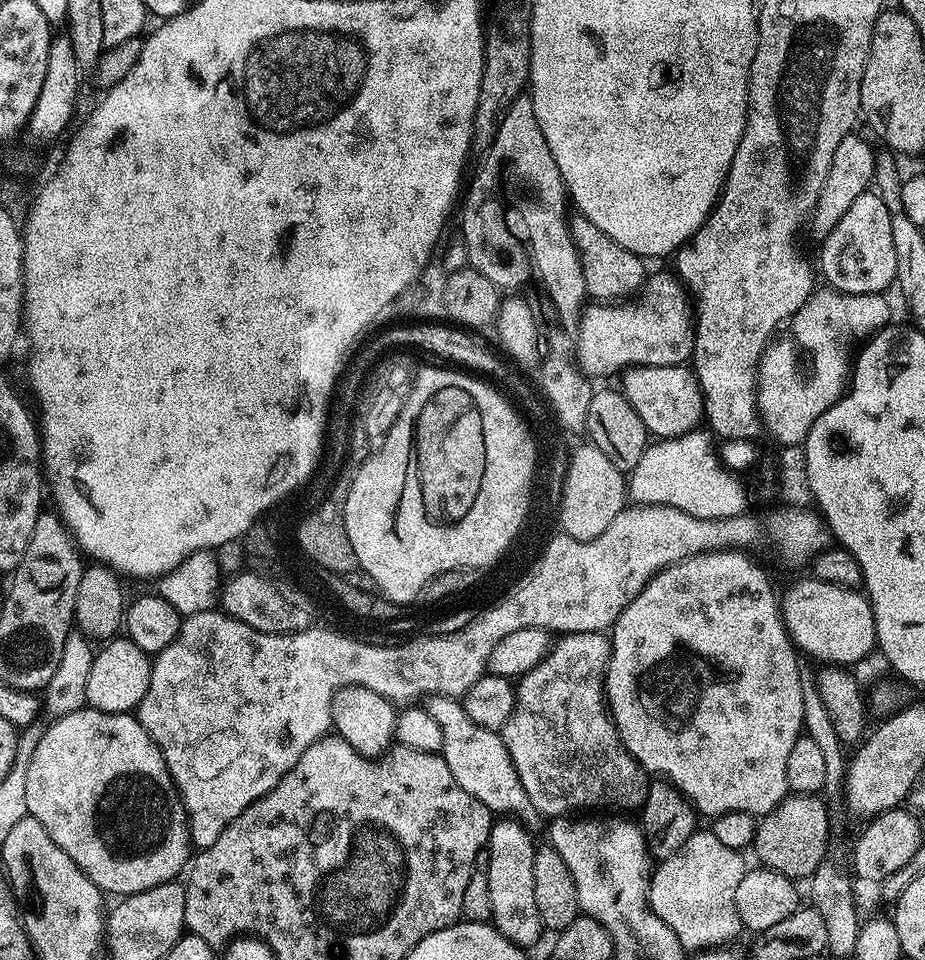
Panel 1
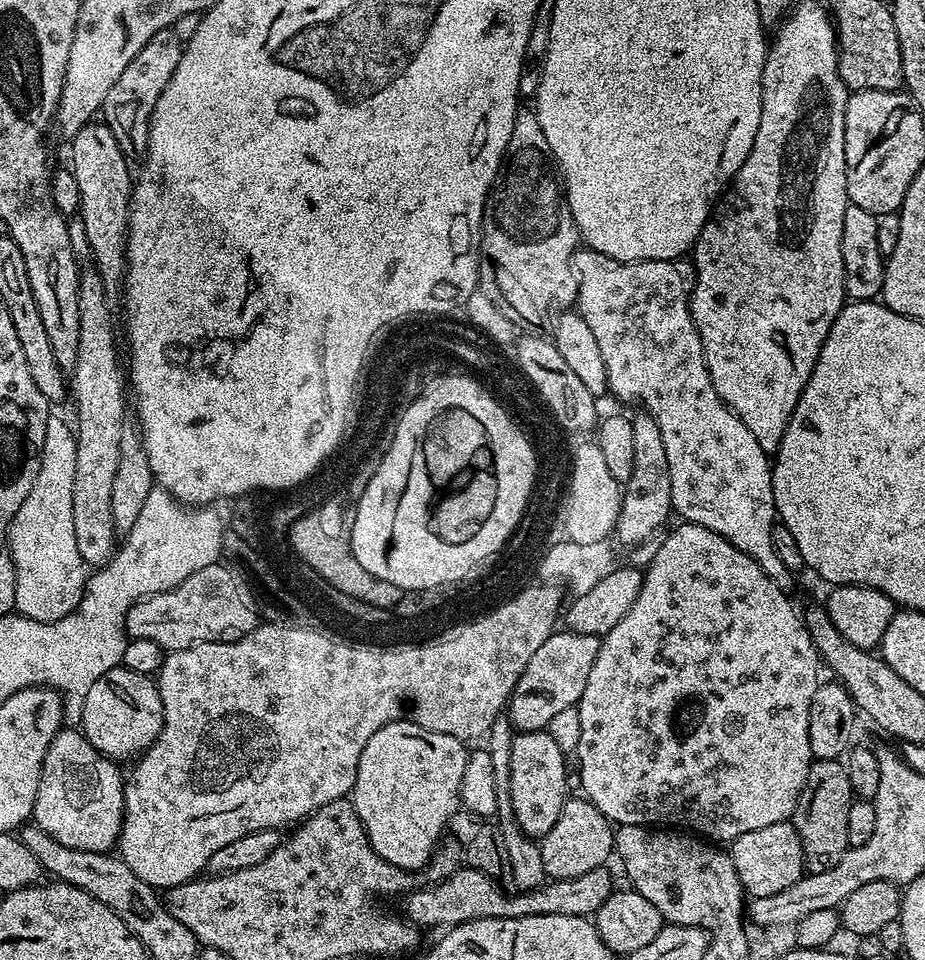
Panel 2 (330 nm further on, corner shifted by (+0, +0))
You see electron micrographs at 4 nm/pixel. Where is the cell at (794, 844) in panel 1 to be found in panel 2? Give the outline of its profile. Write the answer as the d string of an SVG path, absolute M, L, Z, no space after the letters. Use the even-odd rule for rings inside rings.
M813 759L808 771L808 782L800 791L800 800L790 817L790 823L798 830L804 863L809 873L830 870L830 866L834 866L848 853L846 825L853 799L847 767L840 760Z

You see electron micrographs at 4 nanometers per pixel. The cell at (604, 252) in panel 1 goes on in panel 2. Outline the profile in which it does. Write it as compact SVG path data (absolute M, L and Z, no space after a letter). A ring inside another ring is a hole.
M643 410L631 417L634 430L634 471L622 485L620 513L616 519L614 540L627 546L643 544L657 534L656 531L673 515L672 495L670 494L670 462L666 462L666 446L662 442L662 430L654 418Z

